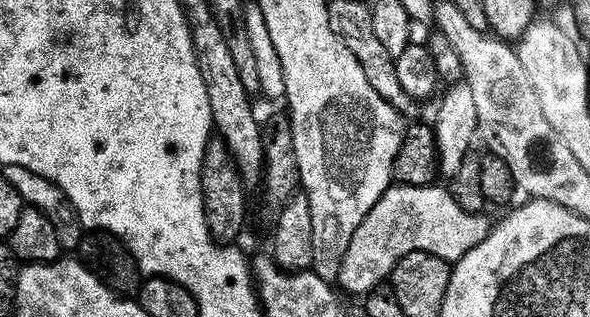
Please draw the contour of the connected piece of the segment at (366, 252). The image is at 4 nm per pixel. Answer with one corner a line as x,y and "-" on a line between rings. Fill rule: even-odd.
394,184
383,198
372,208
370,215
360,224
359,230
352,238
346,254
343,256
342,267
337,275
337,281
342,281
342,286
350,294
369,296
383,285
393,274
396,264
404,260
413,250
428,252
432,256
440,256
451,264
457,264
461,258
472,248
476,248
490,235
492,222
482,214
469,214
452,195
446,190
441,190
441,185
435,184
426,187
408,187

